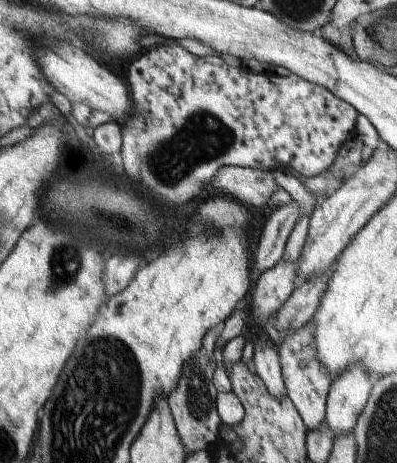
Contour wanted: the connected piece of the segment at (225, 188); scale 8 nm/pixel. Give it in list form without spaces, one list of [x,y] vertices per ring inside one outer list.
[[[226,166],[210,183],[241,204],[262,207],[280,188],[276,183],[276,174],[261,169]]]

